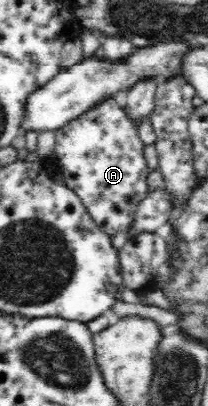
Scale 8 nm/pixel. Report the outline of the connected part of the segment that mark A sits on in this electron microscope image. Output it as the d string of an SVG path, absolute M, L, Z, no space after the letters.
M109 96L99 102L98 106L87 110L87 113L82 113L56 129L54 134L54 157L62 167L62 184L77 194L88 215L105 234L112 236L129 231L137 217L138 203L148 194L146 181L150 171L143 156L146 144L139 138L138 126L135 126L134 120L127 115L125 108L121 107L114 97Z

